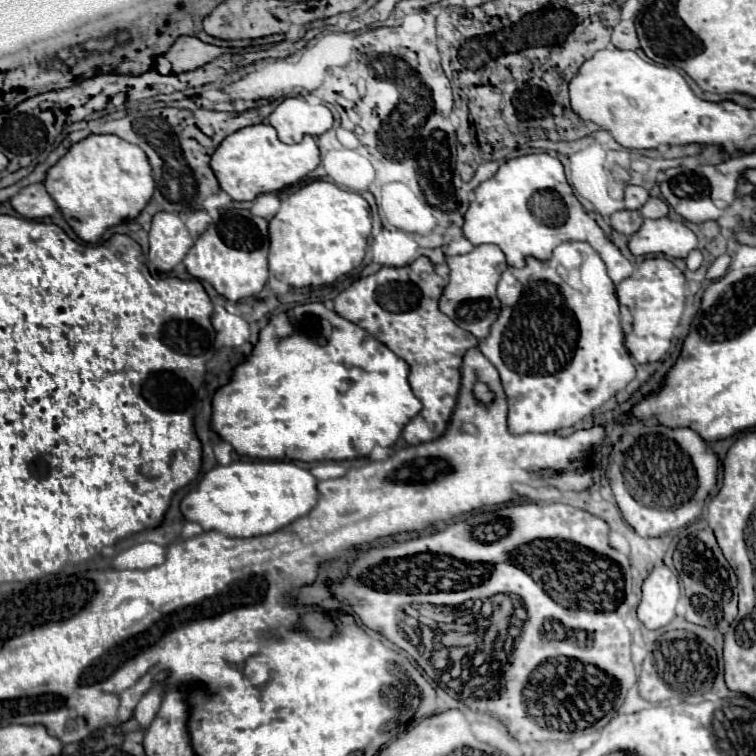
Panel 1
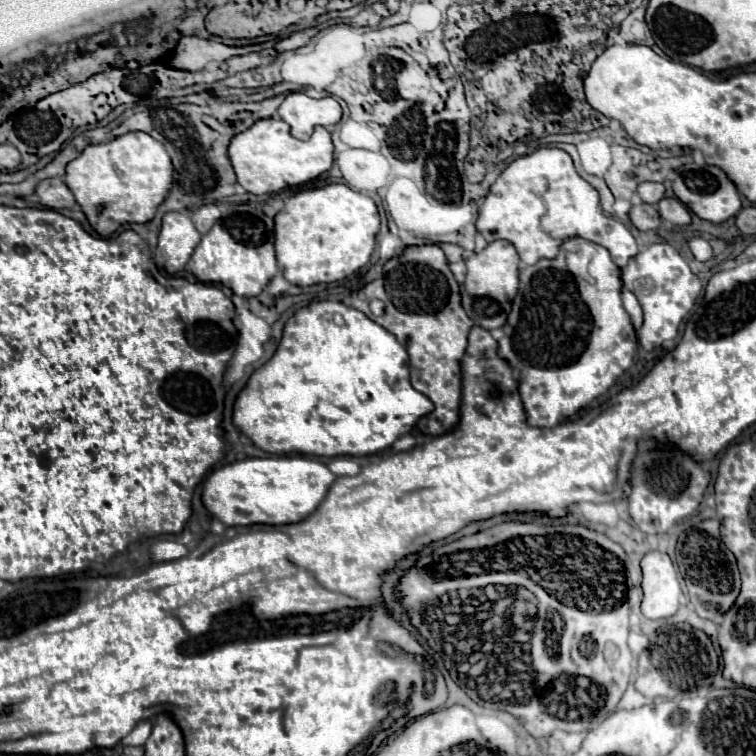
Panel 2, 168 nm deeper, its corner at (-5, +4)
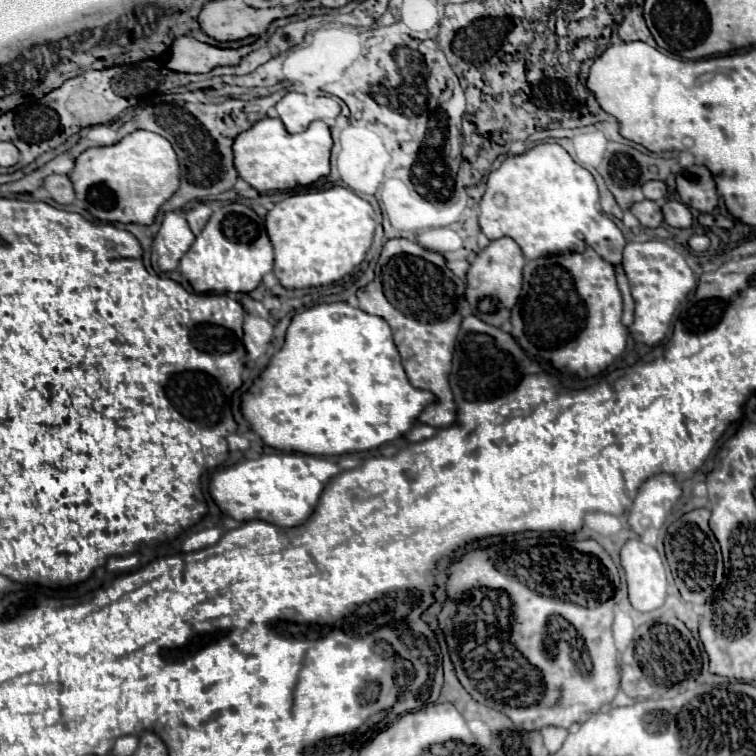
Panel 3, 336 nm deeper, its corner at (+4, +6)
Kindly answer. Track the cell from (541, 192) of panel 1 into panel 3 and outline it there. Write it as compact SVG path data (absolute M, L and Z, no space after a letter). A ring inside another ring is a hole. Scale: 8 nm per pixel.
M544 142L544 144L534 146L526 154L506 158L498 170L490 172L488 182L486 182L486 192L480 202L482 202L482 206L480 206L478 224L480 224L480 230L484 232L484 236L488 240L498 240L502 236L512 238L520 246L526 260L562 254L566 250L578 252L578 250L584 250L584 244L588 244L606 262L620 264L622 250L626 244L624 234L604 212L600 212L596 208L596 206L600 206L600 200L598 200L598 188L596 188L592 174L586 168L578 166L570 158L570 154L556 142L554 144Z

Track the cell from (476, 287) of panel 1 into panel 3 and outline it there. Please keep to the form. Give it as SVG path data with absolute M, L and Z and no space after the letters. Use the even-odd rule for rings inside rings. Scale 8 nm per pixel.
M510 238L492 240L484 250L476 254L466 274L466 294L464 294L474 316L478 316L482 322L490 326L500 326L510 318L510 308L516 304L518 292L522 288L522 266L524 256L518 244Z

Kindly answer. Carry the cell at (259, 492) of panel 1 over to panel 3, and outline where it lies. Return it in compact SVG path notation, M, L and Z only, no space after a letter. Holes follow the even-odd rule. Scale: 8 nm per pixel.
M300 453L263 454L254 460L242 460L210 474L210 496L216 506L234 520L264 520L282 528L302 524L320 498L324 484L340 474L334 459Z

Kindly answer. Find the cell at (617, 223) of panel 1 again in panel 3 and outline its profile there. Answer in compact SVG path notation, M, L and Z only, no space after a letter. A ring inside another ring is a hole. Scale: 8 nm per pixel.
M642 200L642 202L636 202L632 204L630 212L638 218L638 222L646 228L658 228L662 222L664 222L664 216L660 212L660 206L652 200Z

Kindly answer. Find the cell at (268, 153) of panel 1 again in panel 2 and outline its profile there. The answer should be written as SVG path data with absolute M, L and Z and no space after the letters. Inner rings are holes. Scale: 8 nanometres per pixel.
M279 118L257 120L249 130L237 134L229 144L229 158L233 162L237 182L251 194L273 194L289 186L301 186L315 180L333 166L331 132L317 126L313 136L303 142L291 136L289 126Z

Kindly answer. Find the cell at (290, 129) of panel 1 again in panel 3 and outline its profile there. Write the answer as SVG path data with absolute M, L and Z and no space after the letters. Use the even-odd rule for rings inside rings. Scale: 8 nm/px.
M288 92L276 104L276 112L284 128L290 134L296 134L296 132L304 132L314 120L334 120L340 114L340 106L330 96L310 98L306 94Z

